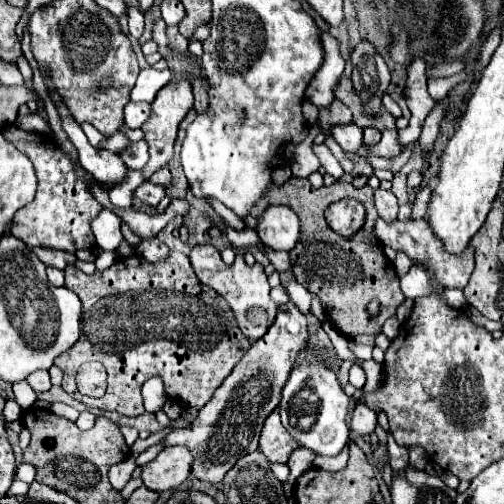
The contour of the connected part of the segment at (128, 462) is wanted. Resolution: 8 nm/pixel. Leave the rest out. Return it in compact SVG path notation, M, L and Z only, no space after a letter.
M129 455L125 461L121 461L121 463L117 463L117 465L113 465L111 469L109 469L109 481L111 481L111 485L117 489L117 491L121 491L123 487L125 487L125 483L131 479L131 473L135 471L135 459Z

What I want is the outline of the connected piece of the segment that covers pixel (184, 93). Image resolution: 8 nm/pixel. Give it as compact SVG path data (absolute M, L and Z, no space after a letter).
M169 81L169 83L157 93L155 101L151 103L151 115L149 115L149 119L141 125L141 131L145 133L143 139L145 139L147 145L149 145L149 161L147 161L147 165L141 169L141 175L143 175L145 181L151 177L151 173L163 169L163 167L171 161L179 123L185 119L185 115L189 113L191 107L193 107L191 83L173 83L173 81Z

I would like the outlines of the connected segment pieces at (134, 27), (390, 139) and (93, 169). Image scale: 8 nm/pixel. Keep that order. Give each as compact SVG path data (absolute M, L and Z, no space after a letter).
M127 7L127 19L129 19L129 33L139 39L145 29L145 17L135 7Z
M385 129L383 139L371 151L381 157L387 157L387 159L397 157L403 151L403 145L397 141L397 129Z
M49 85L47 89L49 89L49 97L51 97L51 101L55 103L57 113L59 113L59 117L61 117L61 127L63 127L63 131L67 133L69 141L75 145L77 153L79 153L81 165L83 165L95 179L101 179L101 183L121 183L123 177L125 177L125 171L127 171L123 159L121 159L117 153L103 151L103 149L101 149L101 151L95 149L95 147L87 141L87 137L85 137L83 129L79 127L79 123L77 123L77 121L73 119L73 115L69 113L69 109L67 109L67 105L63 103L61 95L57 93L57 89L51 87L51 85Z

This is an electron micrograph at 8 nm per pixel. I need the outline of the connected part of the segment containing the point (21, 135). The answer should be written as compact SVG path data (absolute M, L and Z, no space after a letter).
M7 125L3 127L3 135L31 159L37 173L37 195L15 213L9 231L29 247L49 247L69 253L75 253L77 249L91 249L95 245L95 237L89 223L103 209L91 193L91 185L97 181L79 163L73 163L61 147L49 143L51 139L41 137L35 131L23 131L17 125Z

